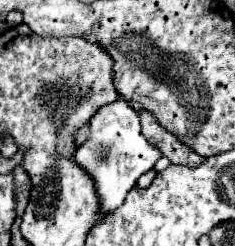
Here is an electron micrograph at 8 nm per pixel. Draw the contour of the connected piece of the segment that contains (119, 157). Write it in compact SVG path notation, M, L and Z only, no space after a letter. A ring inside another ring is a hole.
M119 97L117 101L103 105L91 117L89 139L75 149L73 161L93 179L95 193L99 199L97 223L101 223L107 215L115 213L115 209L119 209L125 203L125 197L135 187L137 179L143 173L147 173L159 157L161 153L155 147L151 147L141 133L139 113L131 109L125 99Z

